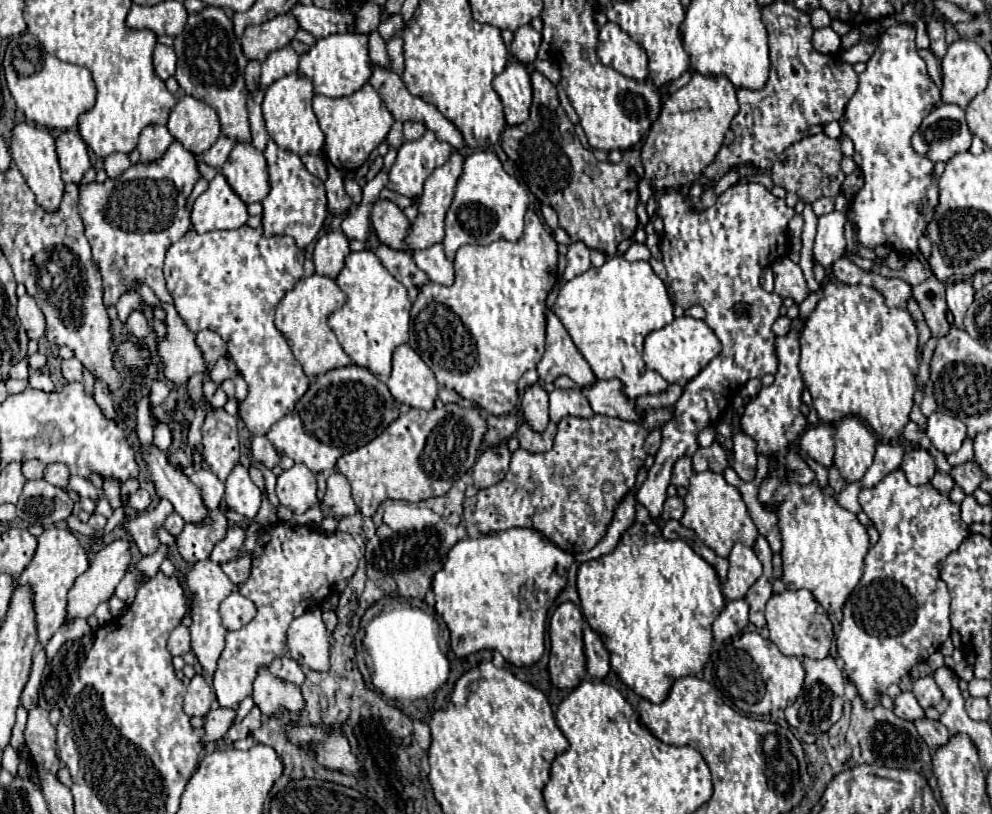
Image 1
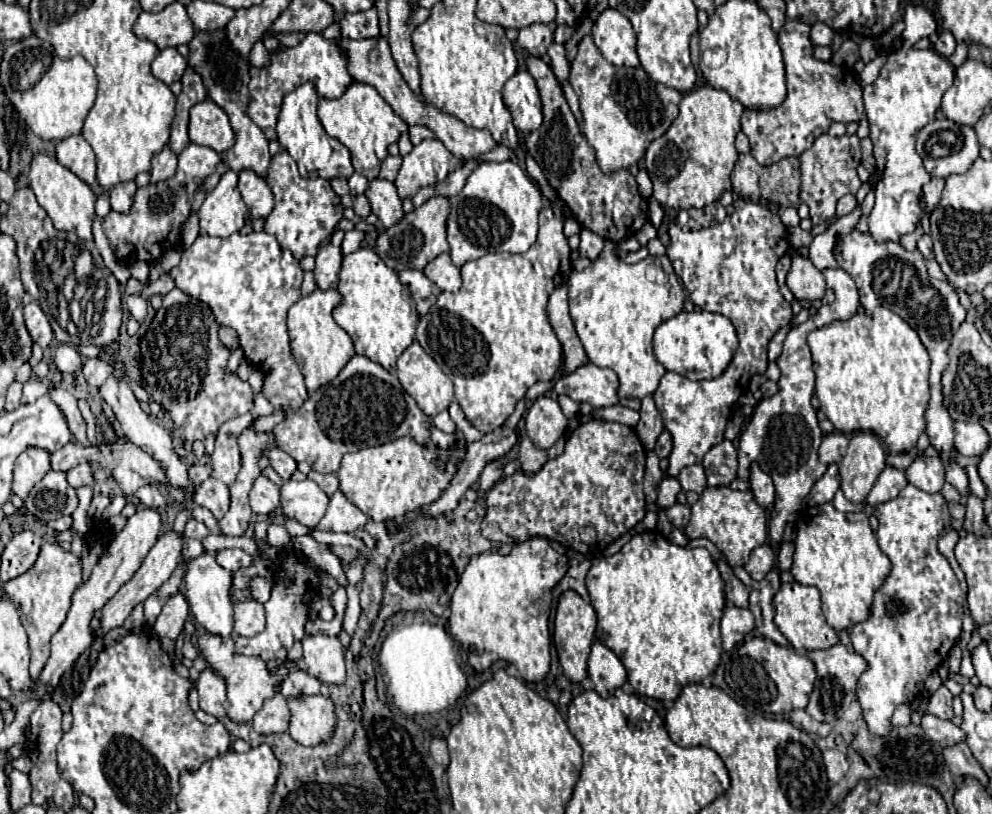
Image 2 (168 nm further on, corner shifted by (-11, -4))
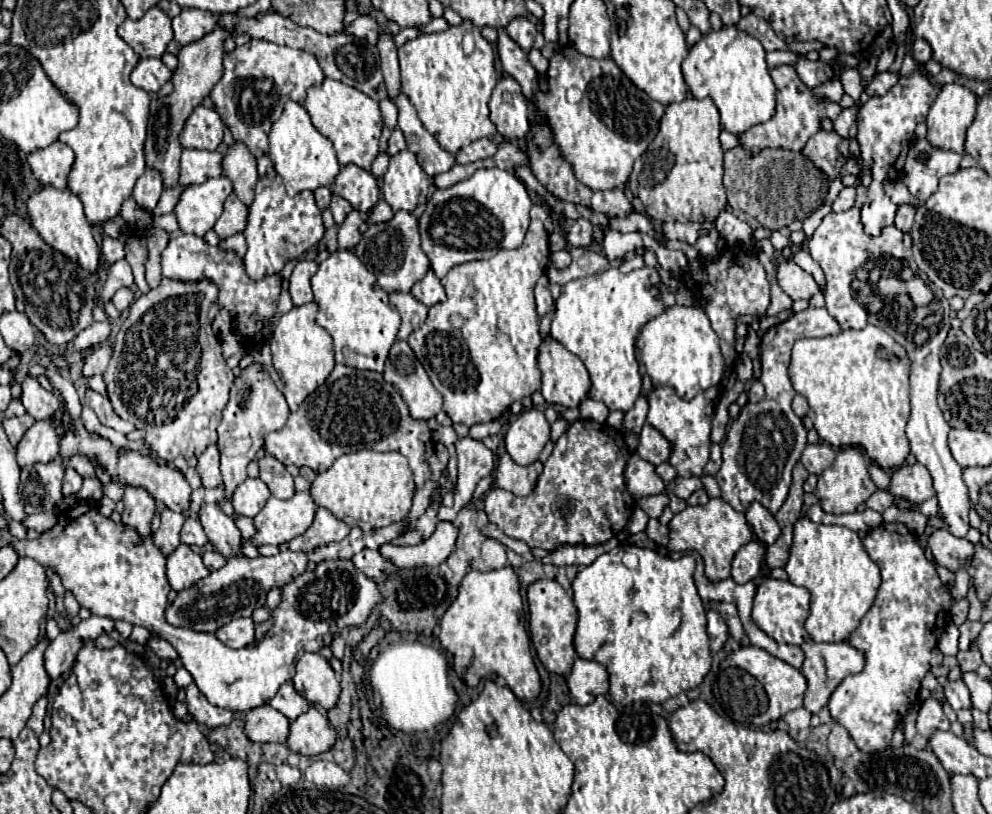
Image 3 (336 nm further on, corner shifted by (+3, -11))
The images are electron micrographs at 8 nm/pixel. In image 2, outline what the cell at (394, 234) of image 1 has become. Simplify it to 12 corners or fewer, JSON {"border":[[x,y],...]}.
{"border":[[375,178],[365,196],[383,228],[405,216],[393,182]]}

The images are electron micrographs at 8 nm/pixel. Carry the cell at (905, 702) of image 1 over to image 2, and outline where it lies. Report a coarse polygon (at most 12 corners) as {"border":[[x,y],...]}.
{"border":[[923,714],[921,728],[941,746],[965,740],[959,726]]}

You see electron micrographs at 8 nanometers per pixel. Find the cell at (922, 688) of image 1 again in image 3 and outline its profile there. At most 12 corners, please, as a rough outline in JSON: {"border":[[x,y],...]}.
{"border":[[927,699],[917,717],[917,733],[933,737],[949,731],[949,719],[937,699]]}

